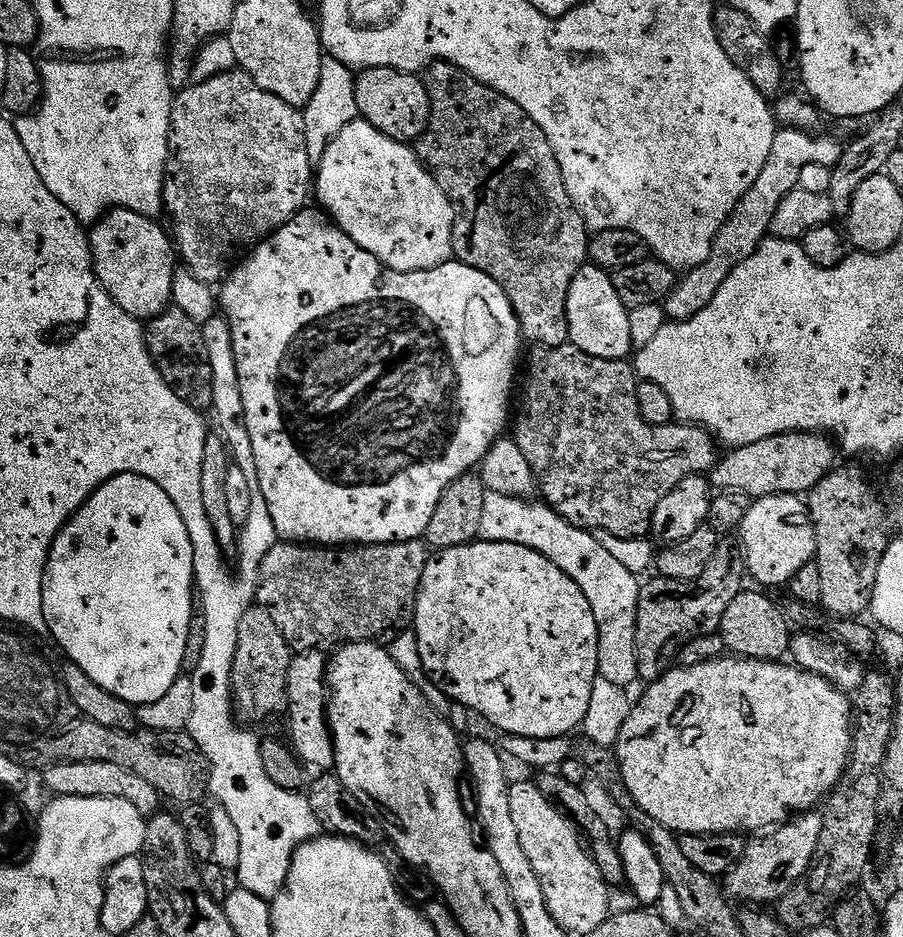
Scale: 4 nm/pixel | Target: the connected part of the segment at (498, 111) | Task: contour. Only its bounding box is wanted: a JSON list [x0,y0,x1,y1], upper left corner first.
[414,60,590,349]

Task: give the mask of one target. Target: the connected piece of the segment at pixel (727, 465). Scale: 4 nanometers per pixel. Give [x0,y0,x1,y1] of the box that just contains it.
[710,432,838,498]

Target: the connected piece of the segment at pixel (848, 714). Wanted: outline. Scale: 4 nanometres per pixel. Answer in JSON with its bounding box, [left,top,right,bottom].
[614,658,853,836]

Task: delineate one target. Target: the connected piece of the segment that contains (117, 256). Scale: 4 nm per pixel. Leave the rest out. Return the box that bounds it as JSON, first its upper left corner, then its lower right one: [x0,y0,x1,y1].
[88,208,178,322]

